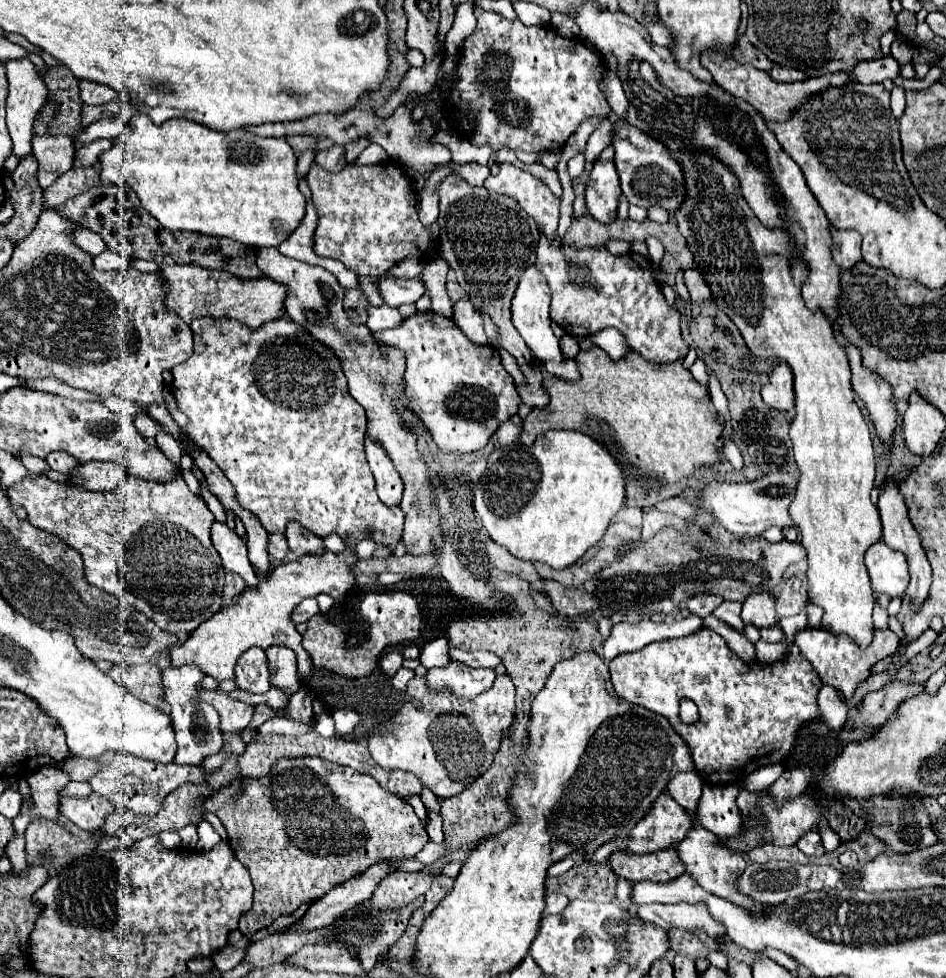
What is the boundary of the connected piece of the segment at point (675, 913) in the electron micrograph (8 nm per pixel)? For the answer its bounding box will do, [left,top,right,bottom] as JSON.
[638,903,724,937]

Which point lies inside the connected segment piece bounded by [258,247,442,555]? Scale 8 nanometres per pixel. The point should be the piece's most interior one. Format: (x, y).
(374, 371)

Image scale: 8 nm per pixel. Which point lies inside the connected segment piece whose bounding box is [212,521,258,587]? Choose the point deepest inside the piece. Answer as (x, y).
(234, 553)

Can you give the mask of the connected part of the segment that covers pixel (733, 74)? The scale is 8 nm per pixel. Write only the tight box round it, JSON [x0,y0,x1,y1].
[700,51,852,121]

